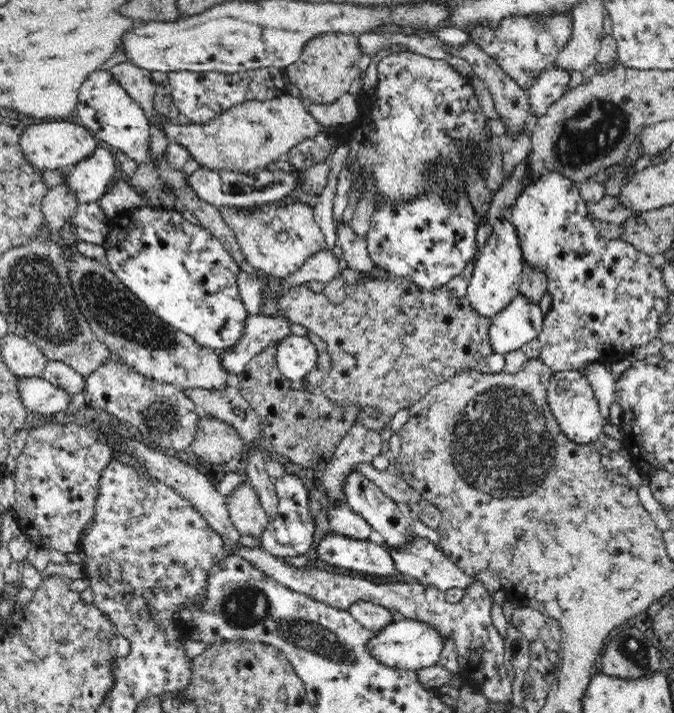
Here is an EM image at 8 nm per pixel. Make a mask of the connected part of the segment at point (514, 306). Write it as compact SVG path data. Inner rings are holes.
M516 295L510 304L491 319L488 336L493 352L506 356L534 340L542 331L542 312L539 305Z

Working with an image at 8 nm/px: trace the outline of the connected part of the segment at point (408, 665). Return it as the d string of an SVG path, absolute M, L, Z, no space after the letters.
M400 617L381 629L373 639L367 642L367 647L370 655L374 655L378 661L388 667L420 670L438 664L445 641L435 626L430 626L421 620Z

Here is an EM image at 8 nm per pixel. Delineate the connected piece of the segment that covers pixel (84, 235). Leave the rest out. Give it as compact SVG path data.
M78 203L75 213L66 219L76 232L77 240L102 245L108 236L108 218L98 203Z

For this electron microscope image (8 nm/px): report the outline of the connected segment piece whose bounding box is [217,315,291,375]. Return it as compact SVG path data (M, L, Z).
M249 315L238 344L217 352L220 365L224 367L226 374L240 374L250 359L260 354L268 344L280 342L282 338L290 336L290 326L289 320L282 315L279 317Z

